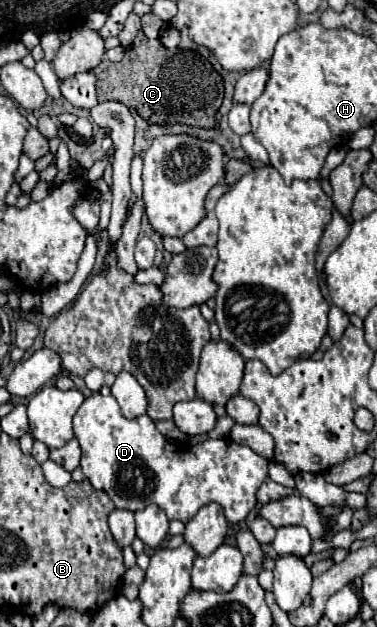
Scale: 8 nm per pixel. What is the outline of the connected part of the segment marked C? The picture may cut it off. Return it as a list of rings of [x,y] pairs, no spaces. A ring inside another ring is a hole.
[[[143,31],[137,33],[133,45],[125,51],[123,61],[111,63],[109,59],[103,59],[93,71],[97,75],[97,99],[99,103],[107,99],[115,99],[125,103],[131,109],[137,109],[139,115],[145,119],[151,119],[151,123],[187,123],[195,127],[211,129],[215,127],[215,113],[221,107],[223,101],[223,79],[213,69],[209,61],[183,61],[183,55],[177,55],[177,51],[167,49],[161,39],[149,39]]]

